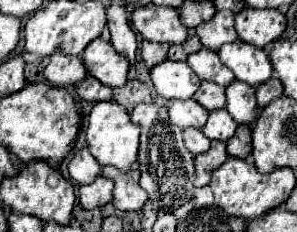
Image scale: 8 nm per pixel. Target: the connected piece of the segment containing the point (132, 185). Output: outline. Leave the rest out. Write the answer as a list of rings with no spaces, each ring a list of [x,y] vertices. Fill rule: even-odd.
[[[103,168],[103,172],[109,180],[115,182],[113,192],[113,206],[117,210],[141,210],[147,202],[147,192],[139,186],[139,170],[133,172],[119,172],[117,168]]]

